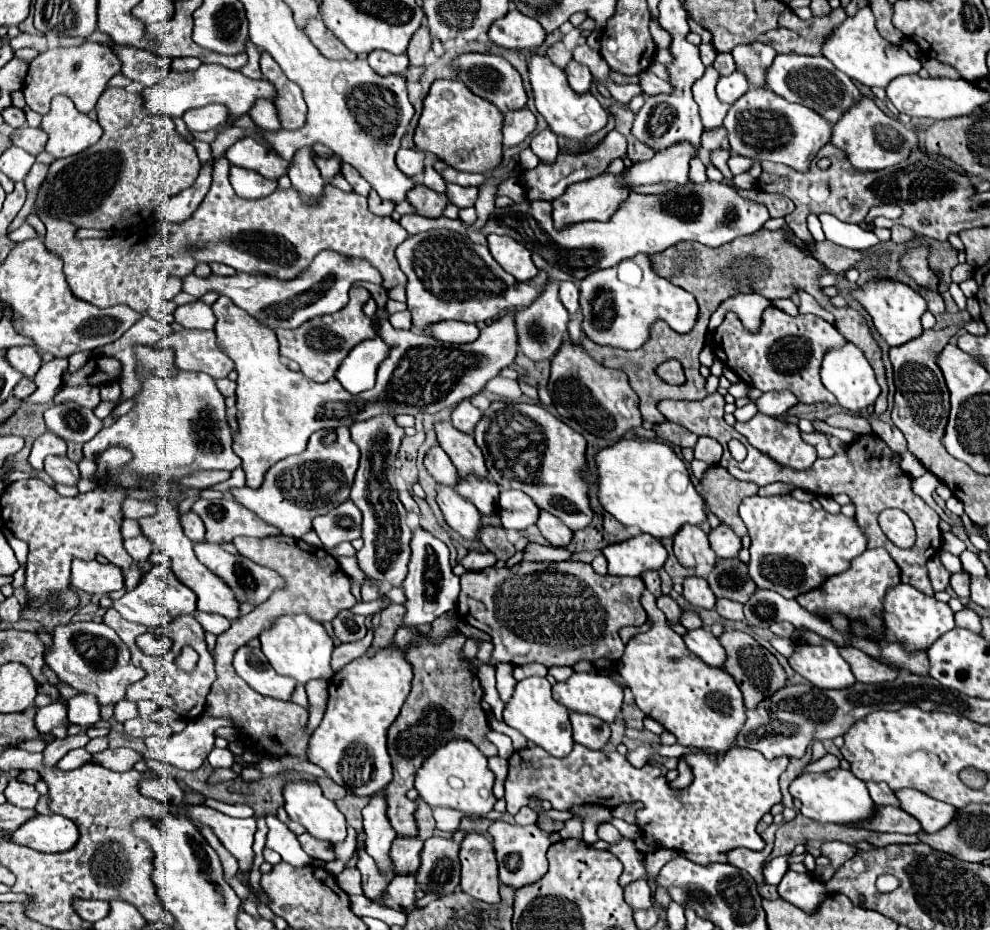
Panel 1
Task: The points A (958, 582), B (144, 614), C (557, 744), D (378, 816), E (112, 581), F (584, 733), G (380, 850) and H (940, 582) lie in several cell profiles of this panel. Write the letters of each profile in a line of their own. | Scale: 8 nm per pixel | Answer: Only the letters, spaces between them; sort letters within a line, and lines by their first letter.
A
B
C
D G
E
F
H

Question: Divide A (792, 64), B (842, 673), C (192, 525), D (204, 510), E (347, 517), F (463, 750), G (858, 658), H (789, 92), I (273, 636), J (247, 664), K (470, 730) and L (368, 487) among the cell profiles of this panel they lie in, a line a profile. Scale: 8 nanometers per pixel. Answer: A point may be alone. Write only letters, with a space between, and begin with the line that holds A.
A H
B
C
D
E
F
G
I
J
K
L

